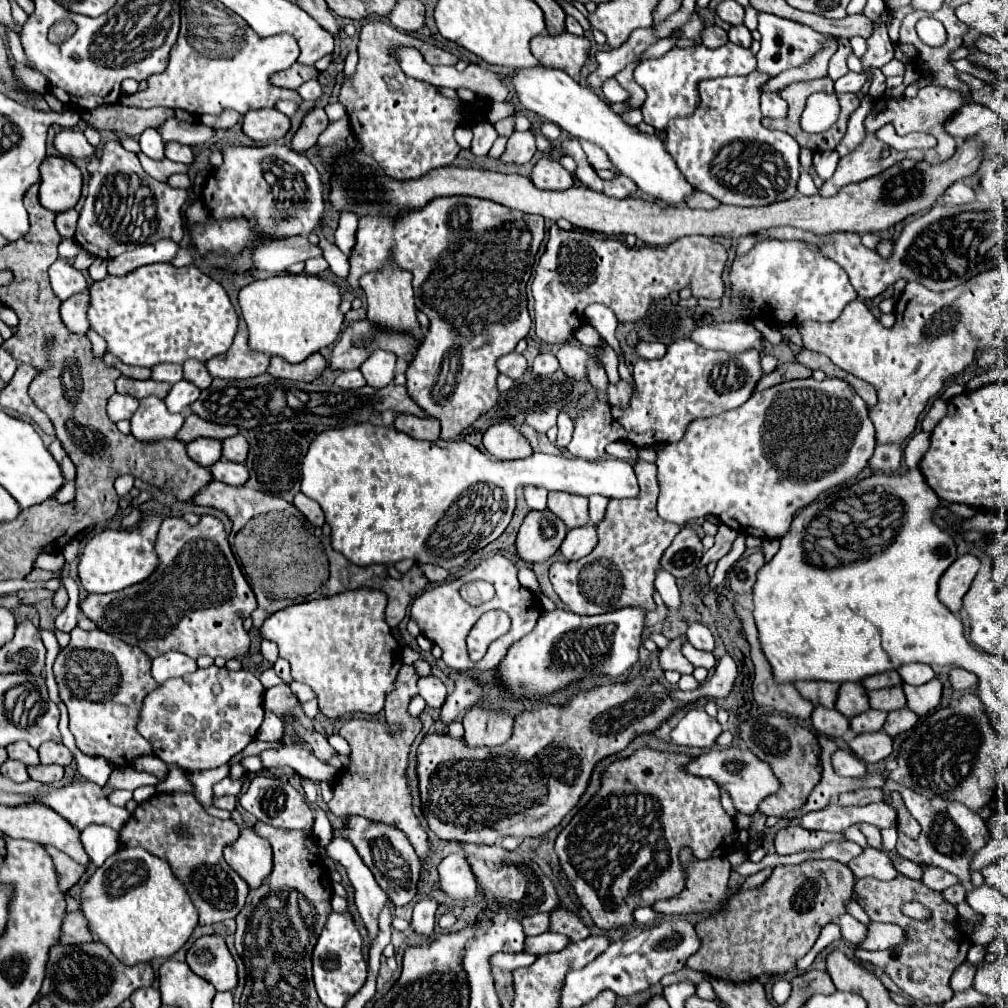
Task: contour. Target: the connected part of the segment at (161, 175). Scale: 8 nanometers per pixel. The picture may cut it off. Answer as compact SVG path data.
M139 152L139 160L141 160L143 170L149 176L153 176L155 180L167 180L175 172L189 172L189 168L183 166L183 164L175 164L175 162L167 160L167 158L163 158L163 160L151 160L143 152Z

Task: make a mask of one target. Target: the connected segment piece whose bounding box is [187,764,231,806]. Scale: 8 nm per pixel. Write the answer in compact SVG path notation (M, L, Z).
M225 764L225 766L219 766L219 768L215 768L215 770L205 770L205 772L187 774L189 780L191 780L193 786L195 786L197 798L199 798L203 804L213 806L213 802L211 802L211 798L213 798L211 786L213 786L215 782L221 782L223 778L227 778L227 776L229 776L229 768L231 768L231 766Z

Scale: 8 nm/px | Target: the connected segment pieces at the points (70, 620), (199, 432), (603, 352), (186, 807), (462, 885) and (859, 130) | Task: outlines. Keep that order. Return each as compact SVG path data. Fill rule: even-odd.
M65 576L63 580L63 586L67 588L69 592L69 604L65 606L65 610L57 616L55 620L55 628L61 630L61 632L71 632L75 626L77 626L77 614L79 614L79 586L75 584L73 578Z
M189 414L185 418L183 428L177 432L177 440L189 444L197 438L215 438L215 440L225 440L229 436L235 436L239 432L237 426L221 426L213 422L203 422L201 418L195 418L195 414Z
M603 344L603 346L599 346L595 358L601 360L601 364L603 364L603 368L605 368L607 376L609 376L609 382L619 382L619 374L617 374L617 354L615 354L615 350L611 346Z
M155 794L143 804L143 814L133 814L121 830L121 848L141 846L147 852L167 860L177 878L187 886L191 900L199 910L199 924L215 924L235 918L245 906L249 894L247 882L225 862L223 846L235 842L239 826L233 820L209 816L191 794ZM177 828L187 828L189 836L175 834Z
M451 854L439 864L441 890L451 900L473 900L477 892L477 878L463 854Z
M865 96L865 100L861 102L861 106L849 116L847 132L845 132L843 140L839 142L839 146L835 148L839 156L849 154L849 152L855 150L855 146L859 146L859 142L863 140L863 134L865 134L863 120L865 120L865 114L869 114L869 110L871 110L871 96Z

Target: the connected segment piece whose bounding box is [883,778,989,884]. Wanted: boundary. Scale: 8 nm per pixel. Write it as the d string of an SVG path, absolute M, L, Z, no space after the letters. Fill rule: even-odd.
M887 778L885 786L883 786L883 800L887 804L891 802L893 792L899 792L903 796L905 806L909 808L911 816L921 824L919 838L911 840L911 838L903 838L903 834L899 834L895 850L903 858L907 858L919 866L943 868L945 872L955 874L961 880L961 884L967 884L969 882L969 862L971 862L973 854L977 850L981 850L989 840L989 830L987 830L985 820L961 802L943 800L943 798L925 798L925 796L921 796L921 794L917 794L917 792Z

